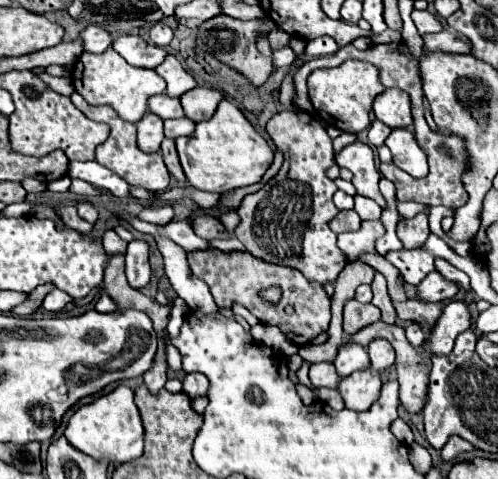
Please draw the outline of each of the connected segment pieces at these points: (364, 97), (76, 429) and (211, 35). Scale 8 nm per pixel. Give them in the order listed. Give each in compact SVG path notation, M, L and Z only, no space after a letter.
M347 60L337 68L315 70L309 76L307 84L309 84L309 98L311 98L317 114L329 126L335 126L335 128L339 128L343 132L351 132L351 134L357 134L371 124L369 112L371 112L373 100L375 100L375 96L379 96L385 90L385 86L379 80L379 70L373 64L361 62L361 60Z
M117 386L113 392L99 396L91 404L81 406L69 420L65 430L65 438L69 444L91 456L91 458L107 458L111 462L129 462L143 454L143 424L139 410L133 402L133 390L127 386Z
M219 16L219 18L211 18L211 20L199 24L199 28L197 28L197 48L213 54L221 62L239 70L243 76L247 76L251 80L251 84L263 86L269 80L269 76L273 74L275 66L273 66L271 58L263 56L257 50L257 38L267 36L271 30L273 30L273 22L267 16L263 16L259 20L249 20L249 22L235 20L231 16Z

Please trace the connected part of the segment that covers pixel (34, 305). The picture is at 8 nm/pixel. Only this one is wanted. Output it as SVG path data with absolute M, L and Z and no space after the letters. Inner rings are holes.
M43 286L35 288L35 290L29 294L29 298L27 298L25 302L21 302L21 304L17 305L17 308L11 310L11 314L13 314L13 316L29 316L29 314L33 314L35 310L41 308L43 298L47 296L47 292L49 292L49 290L45 290Z

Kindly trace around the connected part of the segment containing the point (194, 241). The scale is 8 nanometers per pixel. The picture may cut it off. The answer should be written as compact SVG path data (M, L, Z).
M189 214L187 218L183 218L181 222L171 222L163 228L163 232L157 232L159 236L169 236L171 240L175 240L179 246L183 246L187 252L193 252L193 250L209 250L211 244L203 238L199 238L193 228L191 227L191 217Z

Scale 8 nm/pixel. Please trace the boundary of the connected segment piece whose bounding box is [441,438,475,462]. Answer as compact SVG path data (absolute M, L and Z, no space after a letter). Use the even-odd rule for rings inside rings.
M451 438L449 442L447 442L447 446L441 450L441 460L443 462L451 462L453 458L457 458L459 454L463 454L463 452L473 452L475 448L469 444L469 442L465 442L463 438Z

